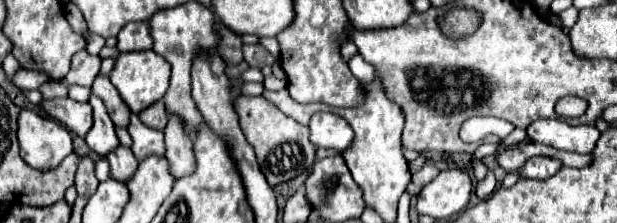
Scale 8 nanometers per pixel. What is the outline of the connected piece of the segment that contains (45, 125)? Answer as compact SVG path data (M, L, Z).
M22 110L18 116L18 142L20 156L36 170L52 170L72 152L70 132L32 110Z

